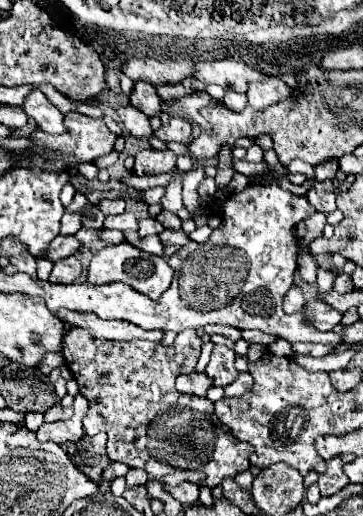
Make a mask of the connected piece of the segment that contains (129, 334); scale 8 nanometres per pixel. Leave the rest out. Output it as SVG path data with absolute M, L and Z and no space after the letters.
M58 310L56 316L70 324L70 326L82 326L86 328L94 338L106 338L106 340L152 340L160 342L162 332L158 330L142 330L130 322L122 320L102 320L94 312L70 312L70 310Z

